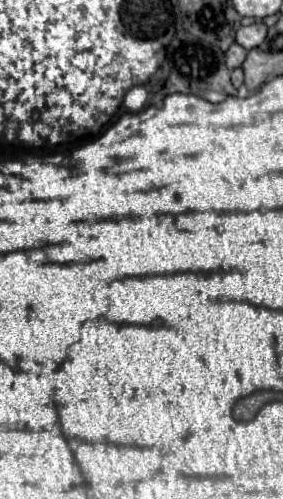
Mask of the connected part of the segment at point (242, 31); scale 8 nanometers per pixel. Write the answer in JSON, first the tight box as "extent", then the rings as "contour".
{"extent":[236,22,266,50],"contour":[[[256,22],[252,26],[240,26],[236,32],[236,42],[246,50],[260,46],[264,38],[266,38],[266,26],[262,22]]]}

